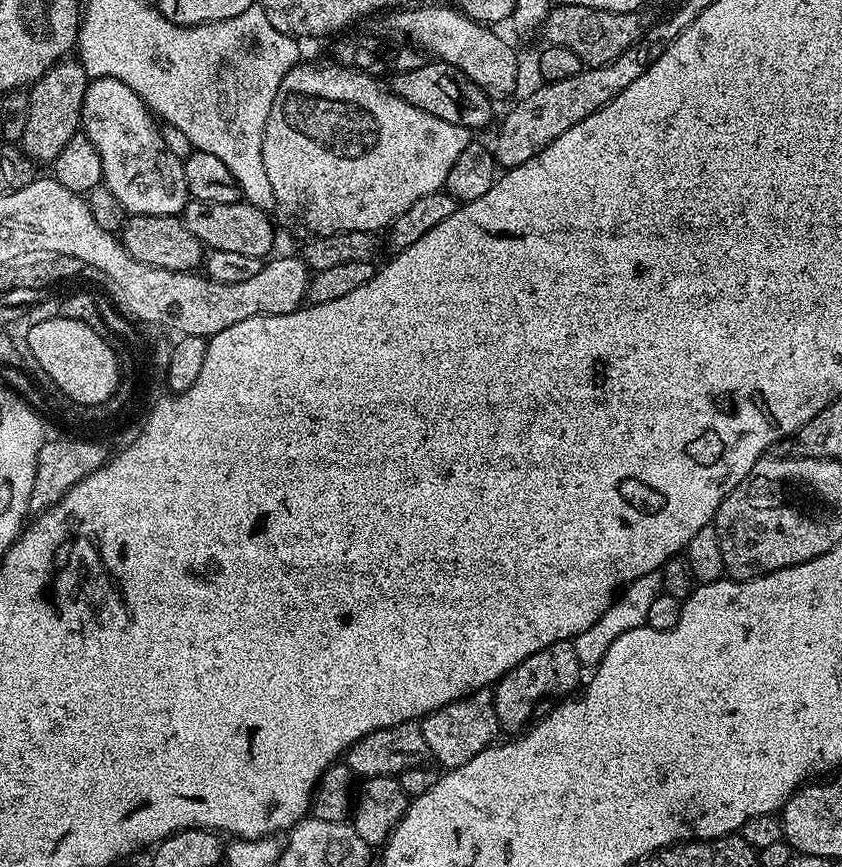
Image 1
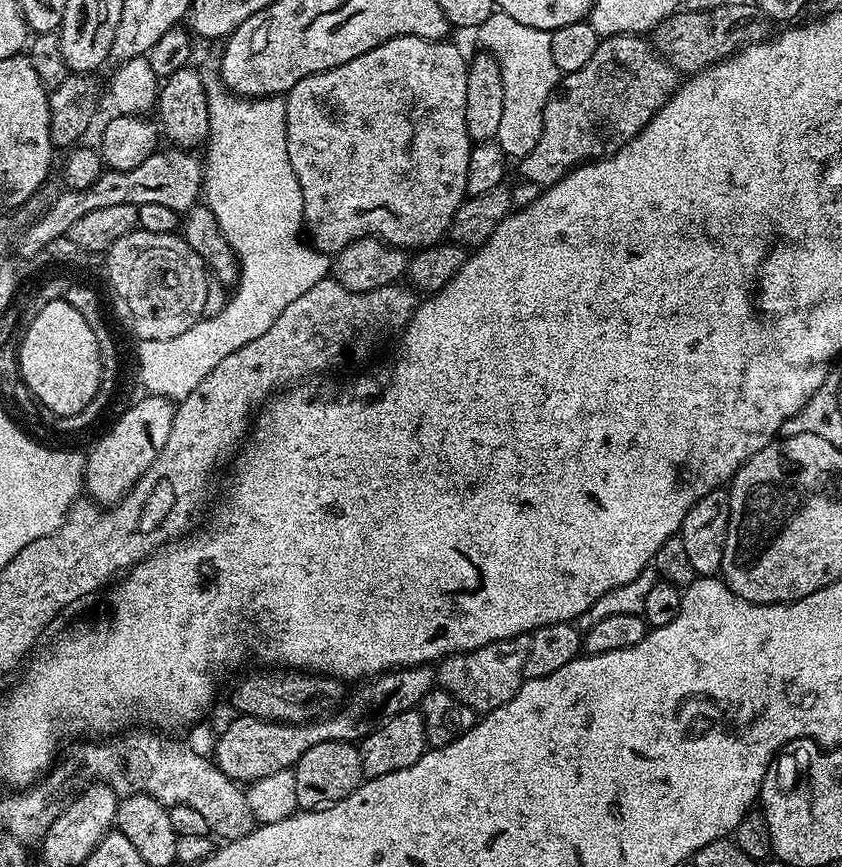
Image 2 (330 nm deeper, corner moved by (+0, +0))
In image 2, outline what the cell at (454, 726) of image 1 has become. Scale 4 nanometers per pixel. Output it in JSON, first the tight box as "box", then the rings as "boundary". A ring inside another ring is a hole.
{"box":[436,635,531,712],"boundary":[[[531,635],[515,636],[498,642],[490,642],[478,650],[456,652],[439,661],[436,673],[436,684],[450,693],[458,702],[470,706],[477,712],[493,712],[498,706],[506,706],[514,694],[518,694],[520,685],[526,677],[526,654],[530,654]]]}

